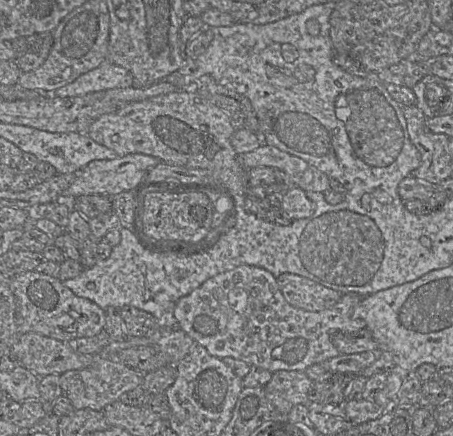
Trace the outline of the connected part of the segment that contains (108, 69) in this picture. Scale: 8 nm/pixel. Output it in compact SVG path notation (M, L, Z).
M105 62L51 94L58 97L75 97L107 89L128 88L132 85L133 77L126 69Z

